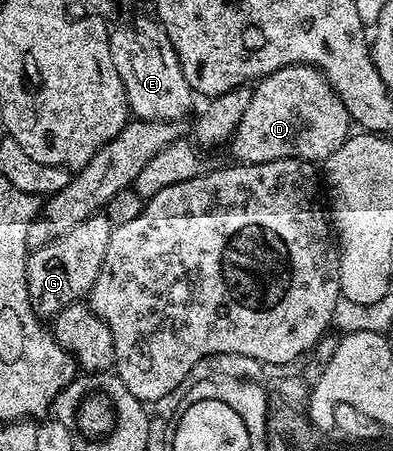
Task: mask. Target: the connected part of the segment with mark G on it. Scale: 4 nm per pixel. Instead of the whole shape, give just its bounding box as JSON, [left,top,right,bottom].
[26,213,113,317]

